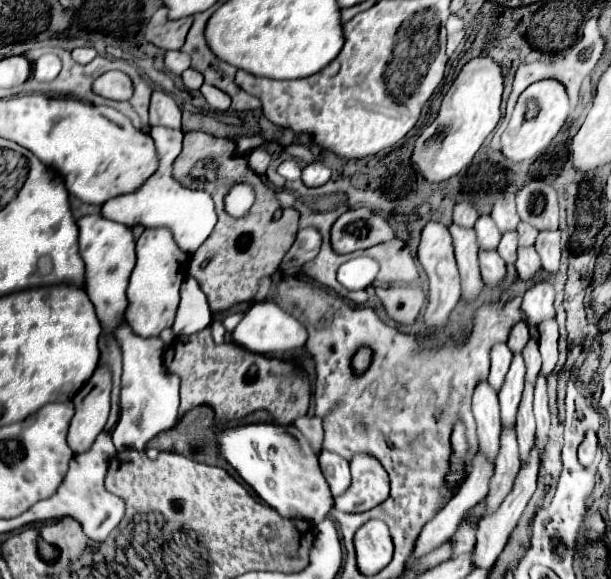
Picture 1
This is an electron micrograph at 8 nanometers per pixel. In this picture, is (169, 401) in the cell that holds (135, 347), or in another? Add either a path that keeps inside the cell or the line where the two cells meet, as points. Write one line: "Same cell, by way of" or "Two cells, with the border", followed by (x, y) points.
Same cell, by way of (149, 372)

